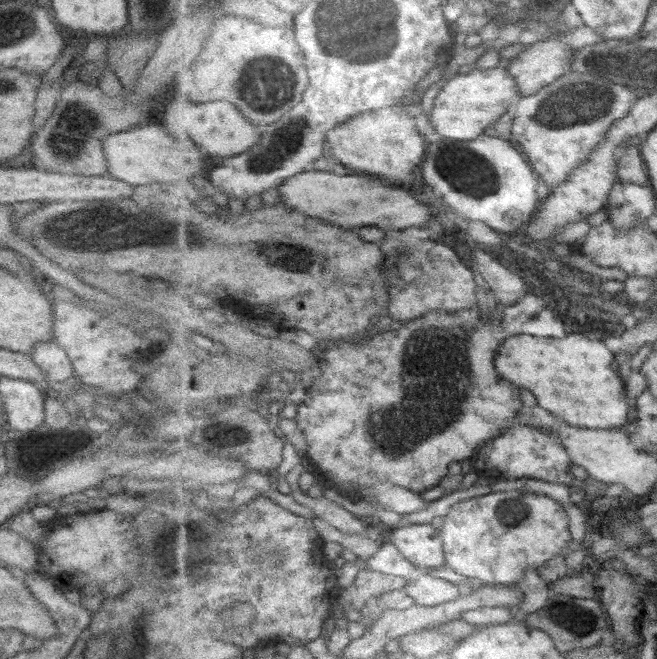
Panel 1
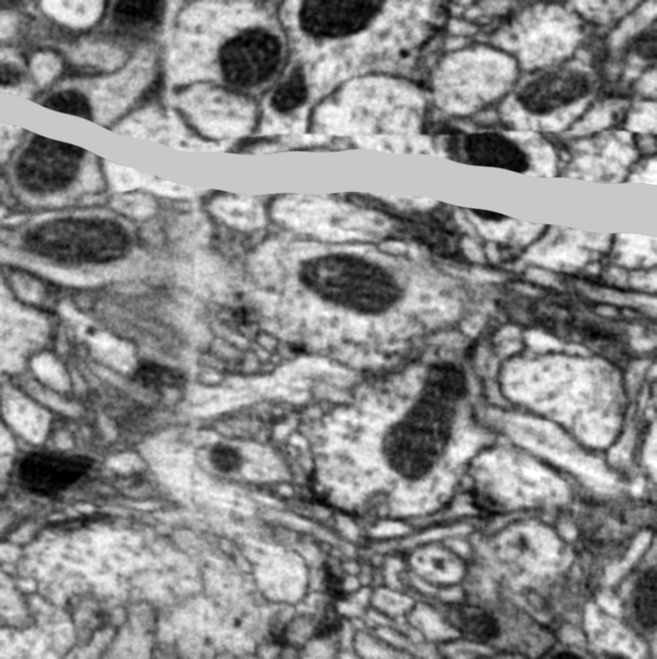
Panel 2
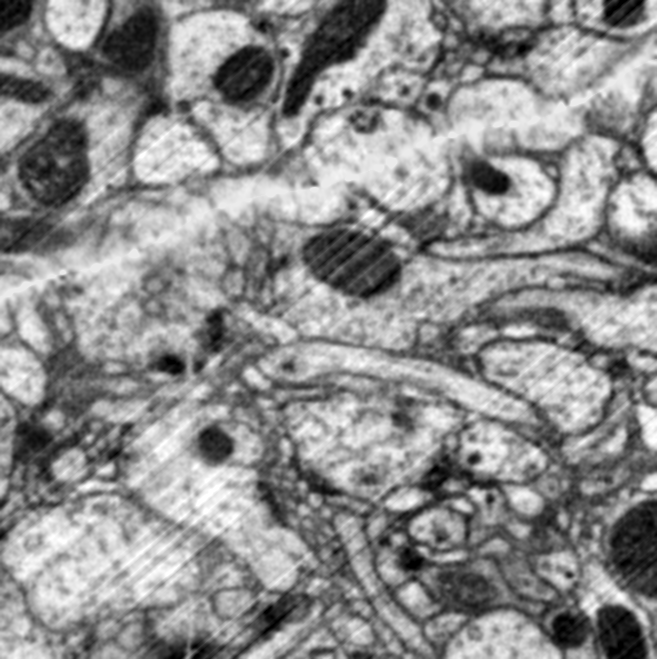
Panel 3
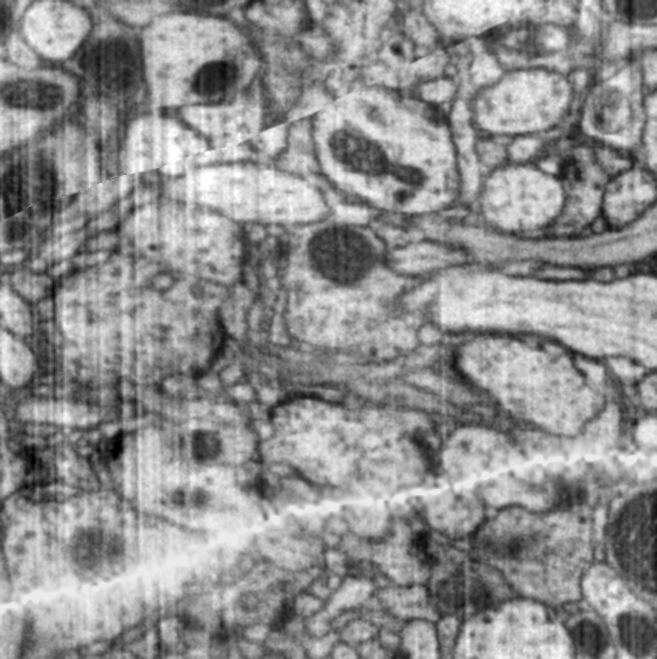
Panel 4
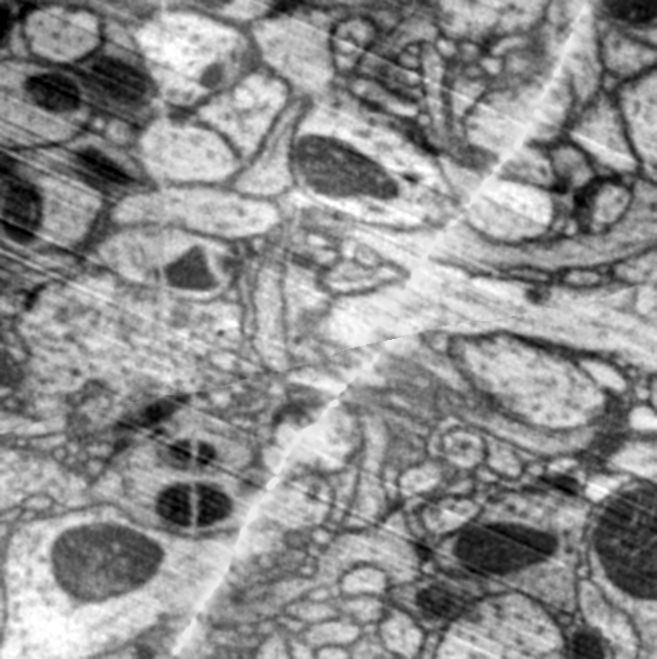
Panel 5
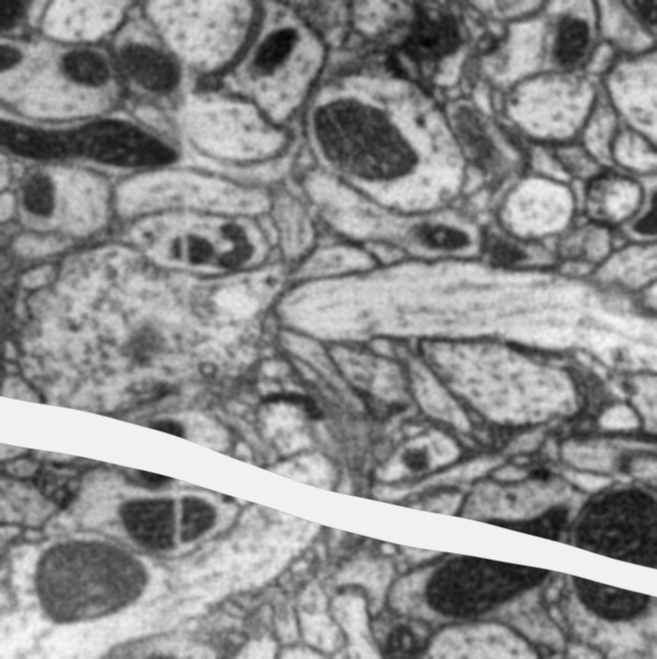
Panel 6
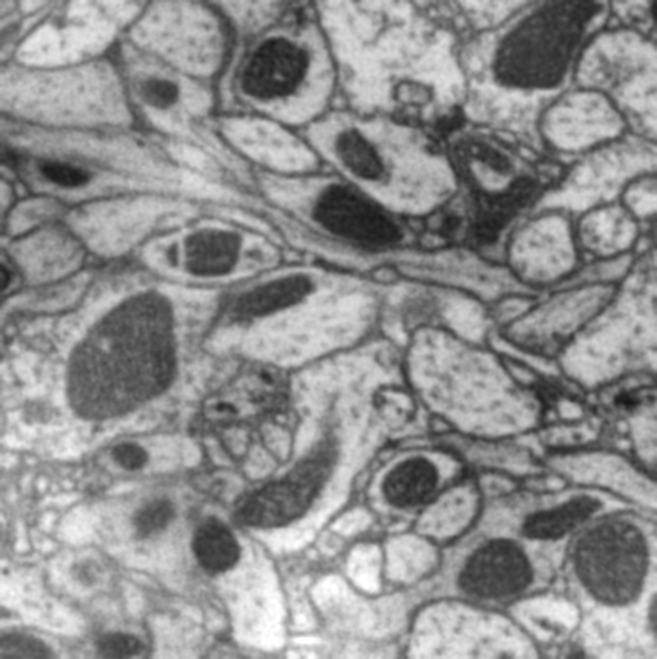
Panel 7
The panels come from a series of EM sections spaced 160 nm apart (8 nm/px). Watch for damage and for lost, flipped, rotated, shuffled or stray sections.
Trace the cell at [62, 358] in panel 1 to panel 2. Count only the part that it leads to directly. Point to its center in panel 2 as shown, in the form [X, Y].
[50, 371]

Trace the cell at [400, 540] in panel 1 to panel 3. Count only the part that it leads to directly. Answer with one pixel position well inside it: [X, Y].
[441, 526]

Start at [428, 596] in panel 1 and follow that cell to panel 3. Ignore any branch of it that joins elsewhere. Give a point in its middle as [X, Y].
[414, 596]

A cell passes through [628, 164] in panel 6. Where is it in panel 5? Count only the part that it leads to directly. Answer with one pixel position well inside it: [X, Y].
[602, 132]

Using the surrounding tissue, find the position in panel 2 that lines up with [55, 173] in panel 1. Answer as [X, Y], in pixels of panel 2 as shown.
[38, 184]

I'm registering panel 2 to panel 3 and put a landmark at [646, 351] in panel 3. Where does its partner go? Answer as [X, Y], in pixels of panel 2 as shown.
[651, 366]

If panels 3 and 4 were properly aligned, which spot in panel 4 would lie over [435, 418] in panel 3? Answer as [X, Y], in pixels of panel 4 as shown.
[433, 416]

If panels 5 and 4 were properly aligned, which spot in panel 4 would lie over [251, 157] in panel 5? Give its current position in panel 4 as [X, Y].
[276, 142]

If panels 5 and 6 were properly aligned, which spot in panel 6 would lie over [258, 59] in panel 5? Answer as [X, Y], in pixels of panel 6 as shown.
[282, 28]

